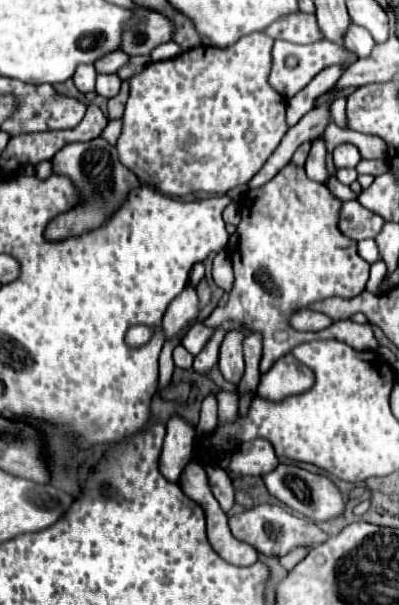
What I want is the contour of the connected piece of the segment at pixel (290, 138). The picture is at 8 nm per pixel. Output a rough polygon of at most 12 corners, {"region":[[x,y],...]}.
{"region":[[330,104],[312,108],[284,134],[280,146],[250,180],[266,184],[294,150],[316,140],[330,124]]}

